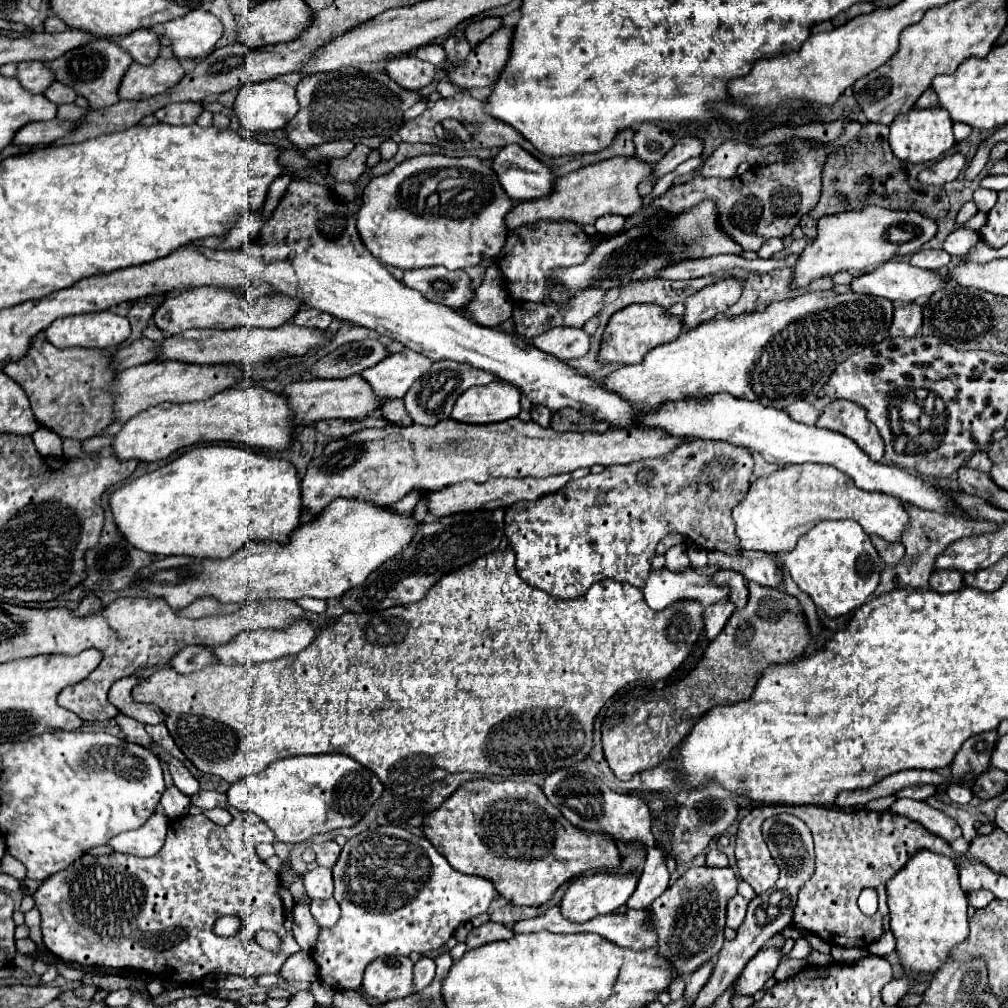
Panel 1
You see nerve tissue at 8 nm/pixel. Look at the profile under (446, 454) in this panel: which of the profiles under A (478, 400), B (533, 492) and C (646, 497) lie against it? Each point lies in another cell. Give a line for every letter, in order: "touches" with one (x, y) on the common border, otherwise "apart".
A: touches (482, 423)
B: touches (501, 477)
C: touches (645, 458)

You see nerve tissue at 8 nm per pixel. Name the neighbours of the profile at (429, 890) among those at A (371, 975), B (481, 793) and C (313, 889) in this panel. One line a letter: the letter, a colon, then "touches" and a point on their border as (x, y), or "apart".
A: touches (378, 957)
B: touches (457, 869)
C: touches (332, 882)

